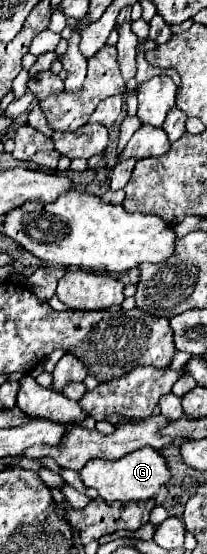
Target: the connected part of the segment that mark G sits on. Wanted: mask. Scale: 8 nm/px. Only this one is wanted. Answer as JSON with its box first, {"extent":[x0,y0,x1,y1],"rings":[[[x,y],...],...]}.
{"extent":[79,448,169,502],"rings":[[[139,448],[127,456],[123,456],[117,462],[109,460],[89,460],[81,470],[79,478],[87,488],[95,488],[99,496],[107,502],[129,502],[129,500],[149,500],[157,494],[157,490],[169,480],[169,468],[165,464],[165,458],[153,450],[153,448]]]}

